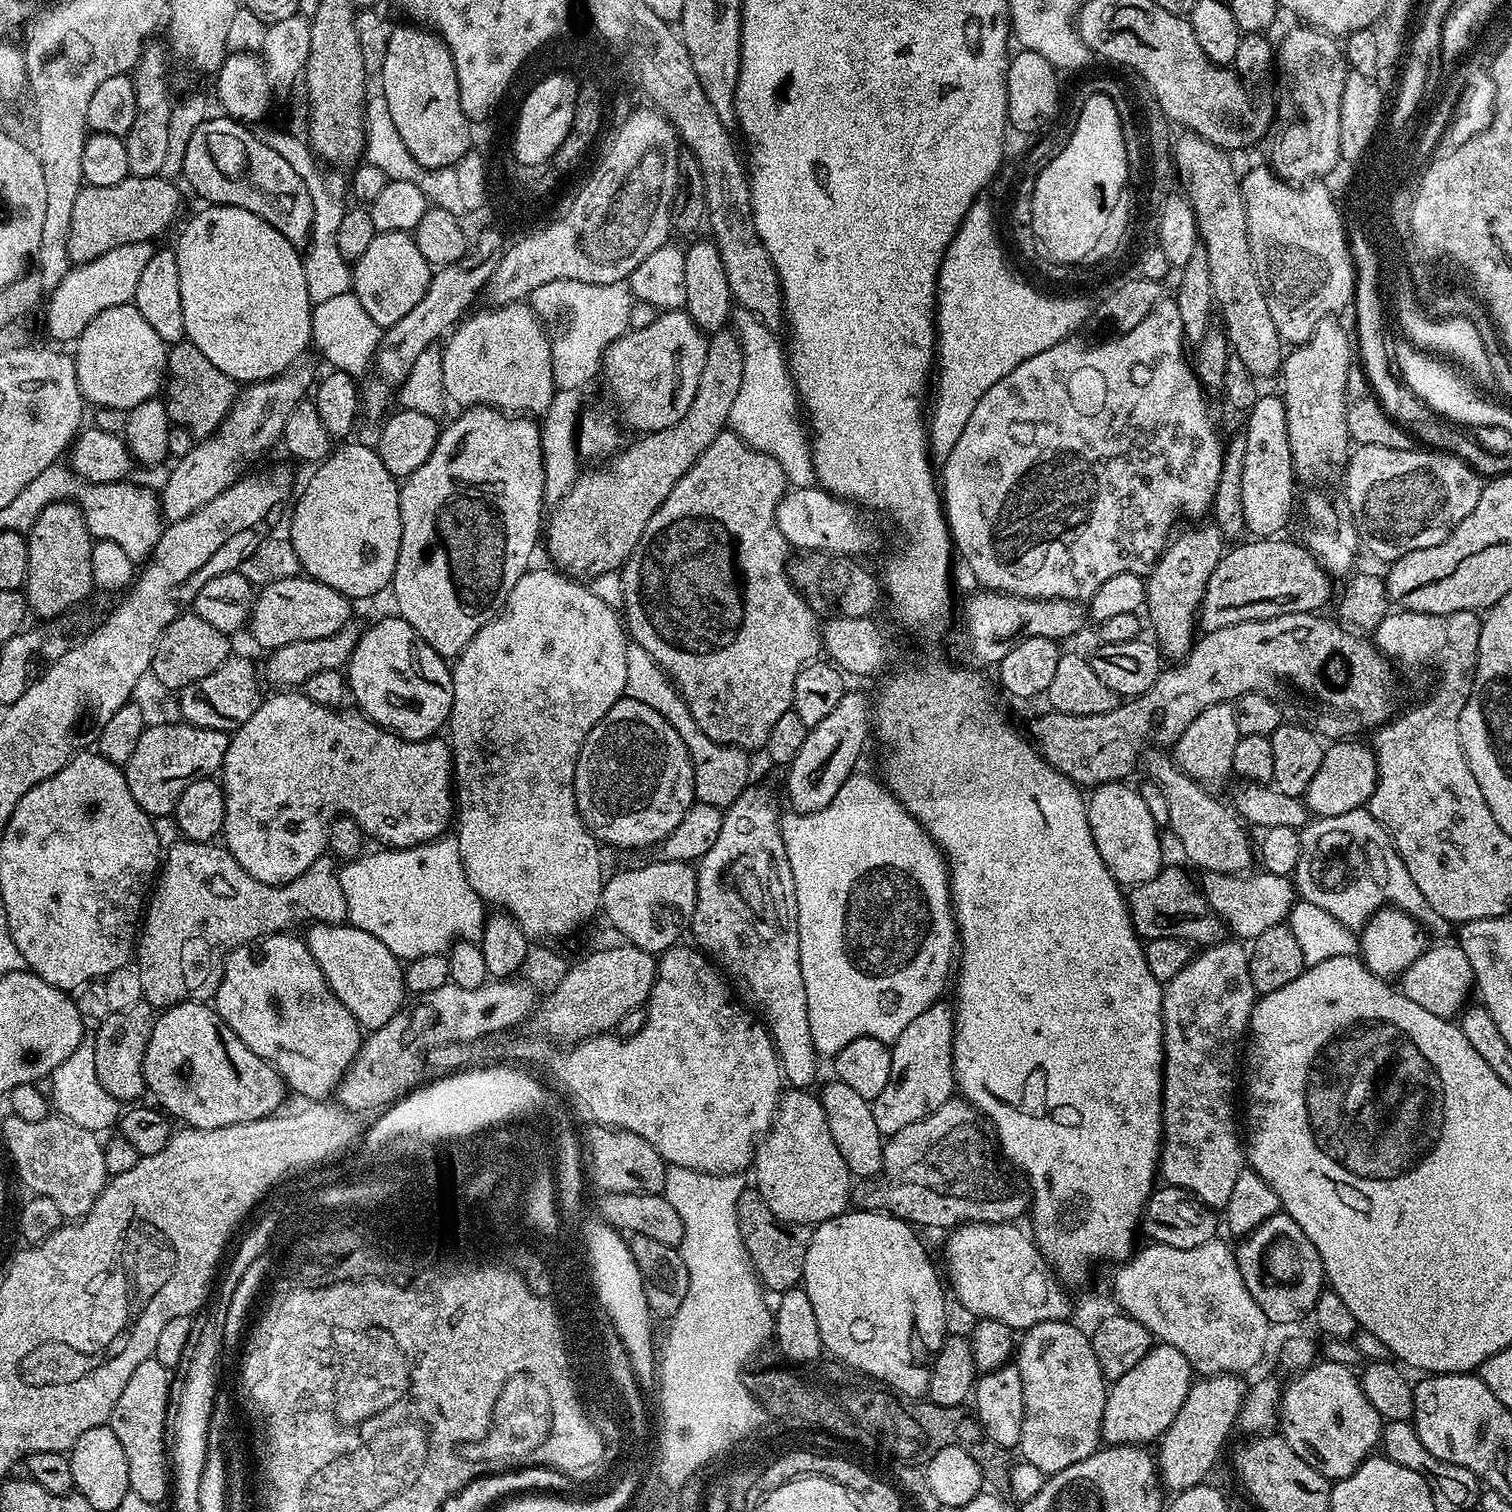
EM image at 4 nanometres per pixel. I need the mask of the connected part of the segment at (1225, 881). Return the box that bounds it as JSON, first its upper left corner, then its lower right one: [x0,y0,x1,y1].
[1202,870,1298,942]

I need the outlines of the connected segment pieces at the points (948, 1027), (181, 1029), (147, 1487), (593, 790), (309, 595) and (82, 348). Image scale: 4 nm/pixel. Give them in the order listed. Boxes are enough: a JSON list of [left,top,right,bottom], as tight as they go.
[[871,1002,956,1138],[144,1000,286,1130],[107,1358,174,1505],[574,698,696,845],[246,574,353,650],[74,303,168,410]]

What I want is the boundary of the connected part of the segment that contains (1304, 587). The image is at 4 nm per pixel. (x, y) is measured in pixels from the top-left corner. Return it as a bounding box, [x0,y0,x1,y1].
[1198,538,1333,632]

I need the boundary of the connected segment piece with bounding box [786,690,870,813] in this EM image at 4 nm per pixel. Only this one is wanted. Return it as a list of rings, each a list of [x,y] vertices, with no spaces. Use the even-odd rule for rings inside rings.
[[[845,691],[842,702],[834,706],[828,717],[822,718],[810,728],[806,741],[788,765],[788,800],[791,811],[813,812],[822,810],[834,802],[834,794],[842,790],[844,783],[857,771],[860,751],[864,743],[870,740],[870,700],[860,692]]]

